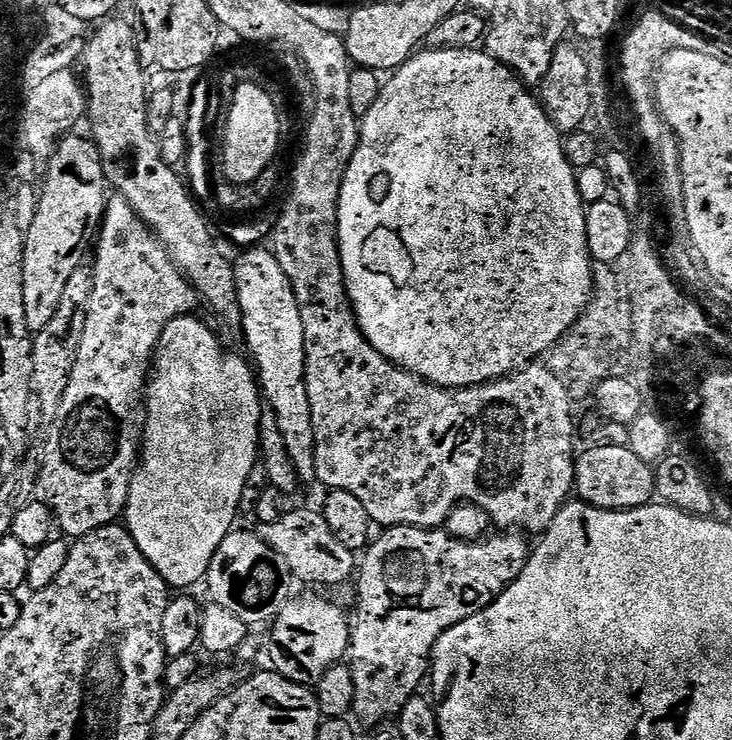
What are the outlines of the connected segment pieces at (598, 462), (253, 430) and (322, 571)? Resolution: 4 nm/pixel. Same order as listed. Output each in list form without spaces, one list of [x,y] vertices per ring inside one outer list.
[[[623,443],[622,445],[600,444],[597,448],[588,448],[584,453],[582,452],[575,457],[574,492],[585,504],[621,512],[653,503],[656,496],[656,473],[653,465],[638,458],[630,447]]]
[[[195,315],[180,316],[174,322],[170,322],[166,326],[166,330],[162,330],[162,338],[156,343],[150,379],[146,385],[146,415],[142,451],[138,457],[136,470],[132,474],[132,485],[128,491],[128,507],[126,509],[126,527],[134,538],[134,542],[138,542],[138,550],[142,550],[142,554],[148,559],[149,564],[154,566],[154,570],[158,570],[158,574],[163,580],[176,590],[188,590],[191,584],[196,584],[199,580],[201,583],[207,577],[210,562],[214,558],[218,546],[222,546],[222,538],[226,538],[228,533],[233,531],[235,524],[232,523],[236,520],[236,512],[241,511],[242,490],[246,486],[246,478],[250,474],[250,470],[258,463],[258,449],[260,447],[259,420],[262,393],[253,369],[243,355],[240,357],[235,356],[232,352],[227,352],[220,345],[219,338],[202,321],[196,319]]]
[[[296,508],[293,512],[288,512],[285,516],[277,518],[273,524],[264,524],[258,528],[258,535],[270,546],[270,550],[278,550],[278,555],[286,561],[286,566],[290,566],[290,574],[293,581],[304,584],[344,584],[348,579],[353,579],[358,568],[357,553],[351,552],[338,538],[334,538],[334,530],[326,526],[326,518],[323,511],[312,508]]]

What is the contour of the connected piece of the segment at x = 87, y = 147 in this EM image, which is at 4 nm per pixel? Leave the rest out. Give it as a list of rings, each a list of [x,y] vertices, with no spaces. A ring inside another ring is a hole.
[[[76,135],[64,136],[49,159],[48,177],[44,180],[44,188],[39,189],[38,214],[34,214],[34,226],[30,226],[24,237],[26,326],[33,334],[49,325],[70,274],[85,263],[84,251],[87,248],[89,251],[104,218],[106,181],[100,153],[91,139],[83,140]]]

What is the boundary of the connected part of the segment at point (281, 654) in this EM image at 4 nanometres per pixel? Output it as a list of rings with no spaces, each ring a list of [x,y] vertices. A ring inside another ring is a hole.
[[[293,595],[288,605],[271,621],[271,628],[272,645],[268,648],[271,667],[295,684],[315,686],[326,670],[341,663],[350,652],[352,629],[349,613],[347,616],[324,596]]]

